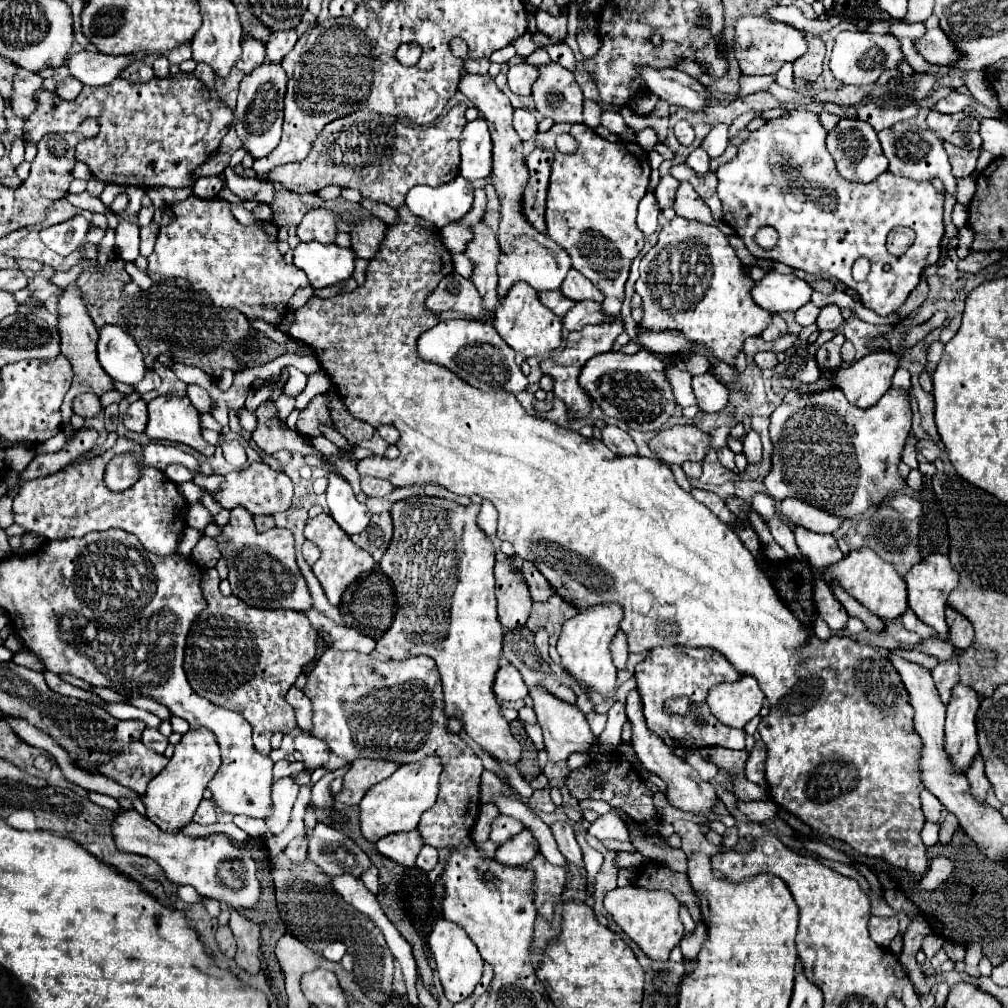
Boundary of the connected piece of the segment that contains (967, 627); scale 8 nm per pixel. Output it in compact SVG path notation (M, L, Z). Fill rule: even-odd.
M946 607L946 623L950 627L948 631L948 641L954 645L954 649L964 651L966 647L970 647L972 639L974 639L974 627L972 623L960 615L958 611Z

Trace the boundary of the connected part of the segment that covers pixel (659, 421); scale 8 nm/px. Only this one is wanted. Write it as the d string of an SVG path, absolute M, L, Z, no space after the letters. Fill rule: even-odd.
M638 351L634 355L624 353L602 353L582 367L580 383L586 387L586 393L600 405L600 409L618 421L624 421L628 425L638 425L642 431L656 431L660 429L676 411L676 401L672 395L672 389L664 377L664 363L648 353Z

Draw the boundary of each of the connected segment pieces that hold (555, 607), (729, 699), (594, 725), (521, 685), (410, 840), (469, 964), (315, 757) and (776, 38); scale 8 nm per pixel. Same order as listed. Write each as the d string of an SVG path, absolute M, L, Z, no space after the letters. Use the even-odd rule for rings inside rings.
M552 595L546 603L534 603L532 613L526 621L526 627L536 633L538 629L546 629L550 635L550 643L556 645L558 635L560 635L560 627L564 625L564 621L572 619L578 613L578 609L564 601L560 595Z
M744 677L736 683L714 685L706 695L706 703L722 725L744 729L760 713L764 693L754 677Z
M586 713L586 719L590 723L590 729L594 731L594 737L600 737L600 733L604 731L606 725L606 715L598 715L598 713Z
M504 665L496 671L494 693L502 701L518 701L528 695L528 687L518 669L514 669L512 665Z
M418 831L386 835L376 843L376 849L380 855L392 859L394 863L398 863L402 867L412 867L422 849L422 847L418 847L418 837L420 837Z
M440 919L434 925L434 929L428 937L428 947L434 955L436 969L438 969L438 975L440 975L440 981L442 981L442 987L444 987L444 993L446 993L448 1001L450 1003L460 1003L466 997L470 997L470 993L474 993L476 985L480 983L480 977L482 977L482 971L484 971L484 961L480 959L480 953L478 953L476 945L464 933L464 929L456 923L452 923L452 921Z
M302 731L302 733L296 735L294 745L296 745L296 751L302 753L304 767L306 767L308 773L314 771L316 767L324 767L327 764L330 750L322 739L316 739L310 733Z
M742 15L734 21L734 55L744 75L774 75L784 63L796 61L808 49L804 33L766 17Z

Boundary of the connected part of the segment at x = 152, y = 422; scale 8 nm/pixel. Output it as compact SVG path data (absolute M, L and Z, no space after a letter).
M156 397L156 399L152 399L148 403L148 425L146 425L144 433L150 439L168 439L168 441L178 441L178 443L190 445L204 457L214 455L214 445L206 443L200 435L200 415L192 407L190 399L186 399L186 397Z

